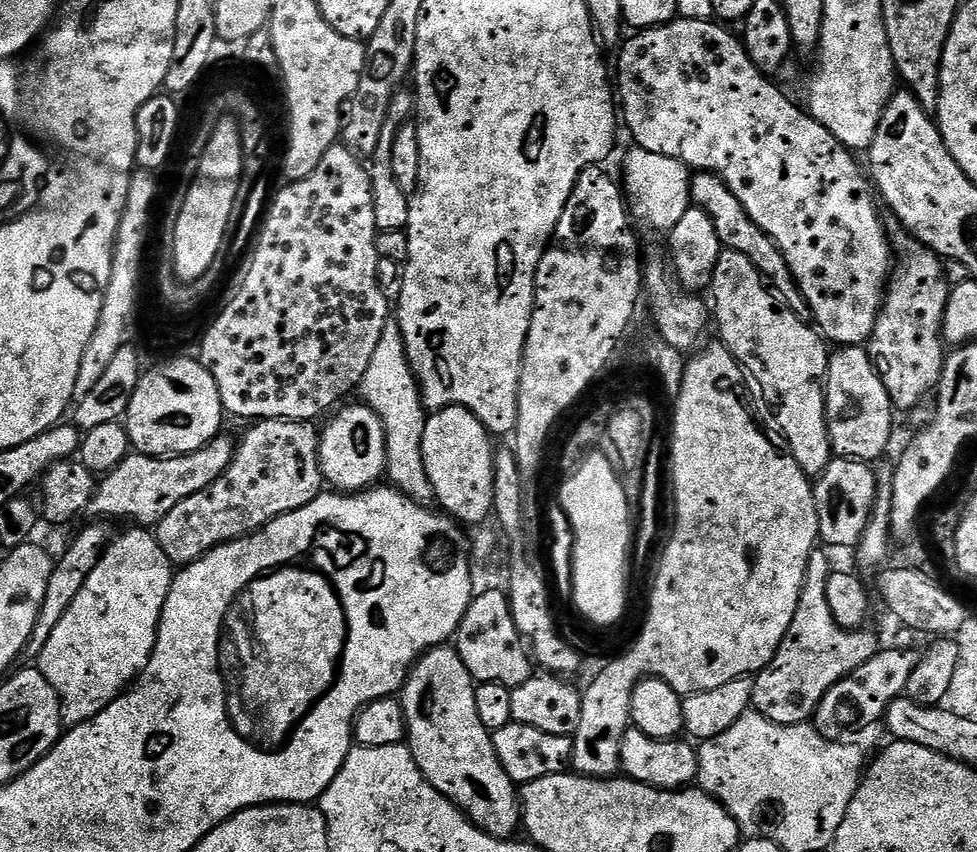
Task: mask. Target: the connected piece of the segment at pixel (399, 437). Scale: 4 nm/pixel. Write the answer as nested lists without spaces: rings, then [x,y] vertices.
[[[390,318],[386,322],[386,330],[382,330],[378,350],[374,350],[374,358],[370,358],[370,366],[362,378],[358,396],[380,415],[380,420],[384,423],[384,432],[388,436],[387,479],[392,479],[389,481],[411,500],[427,505],[433,499],[430,478],[426,478],[426,462],[422,462],[422,434],[426,430],[428,416],[420,394],[420,385],[412,372],[412,364],[408,361],[404,335],[395,319]]]

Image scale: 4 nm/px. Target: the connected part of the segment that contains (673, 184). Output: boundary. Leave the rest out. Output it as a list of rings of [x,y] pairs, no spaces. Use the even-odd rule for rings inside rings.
[[[635,146],[629,149],[624,156],[622,191],[631,215],[656,232],[671,233],[672,228],[682,222],[682,214],[686,214],[692,204],[690,169],[681,160],[666,158],[666,154],[650,154],[650,150]]]

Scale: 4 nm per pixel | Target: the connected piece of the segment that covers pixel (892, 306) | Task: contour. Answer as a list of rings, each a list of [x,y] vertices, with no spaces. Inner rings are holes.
[[[889,219],[886,231],[899,256],[891,269],[884,302],[876,316],[872,339],[867,341],[866,347],[876,372],[884,378],[893,409],[912,410],[928,391],[929,395],[940,383],[946,355],[942,329],[950,287],[944,276],[941,257],[919,240],[909,238],[910,233],[899,220]]]

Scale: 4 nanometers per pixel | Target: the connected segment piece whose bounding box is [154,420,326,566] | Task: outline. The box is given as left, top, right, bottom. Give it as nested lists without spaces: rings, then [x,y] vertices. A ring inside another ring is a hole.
[[[257,420],[244,437],[239,437],[236,453],[232,455],[230,466],[218,479],[210,482],[206,490],[182,498],[170,514],[160,519],[155,525],[154,539],[158,546],[168,555],[173,565],[191,564],[199,556],[205,556],[219,544],[228,544],[231,540],[240,540],[252,532],[257,532],[274,518],[298,510],[322,494],[325,487],[324,471],[320,468],[321,433],[315,423],[307,420]]]

